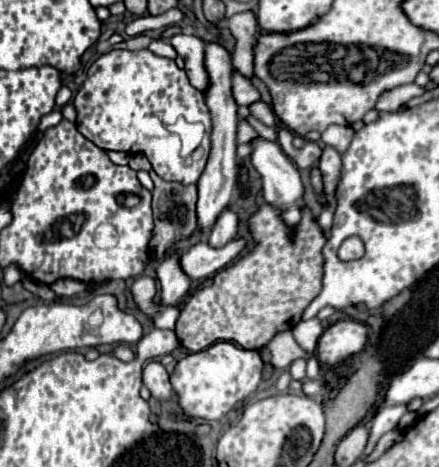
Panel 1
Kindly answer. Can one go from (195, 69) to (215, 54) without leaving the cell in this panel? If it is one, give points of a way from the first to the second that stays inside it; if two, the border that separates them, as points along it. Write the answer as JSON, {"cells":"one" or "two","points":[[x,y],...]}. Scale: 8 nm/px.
{"cells":"two","points":[[203,92],[207,90],[208,85],[210,84],[210,82],[208,81],[207,69],[205,68],[204,63],[205,43]]}

